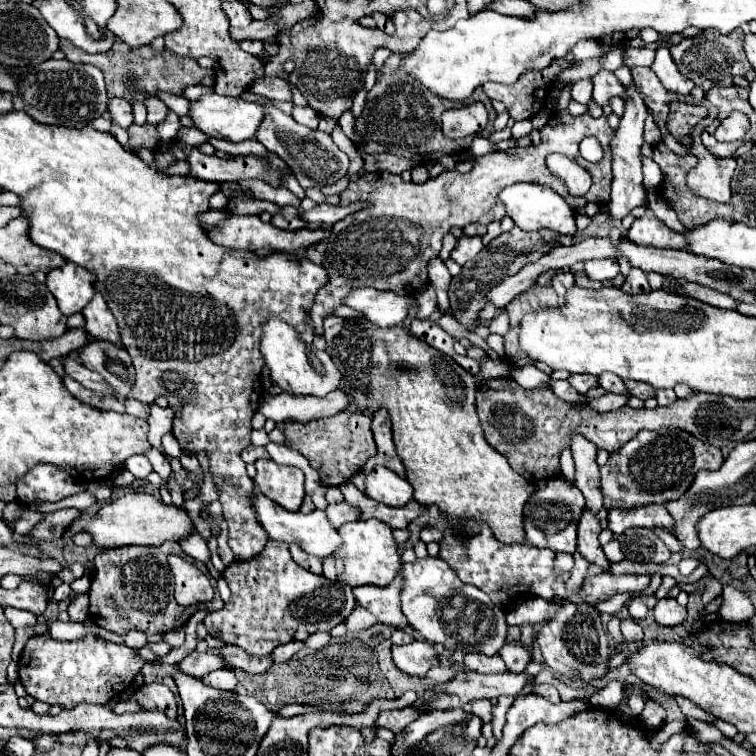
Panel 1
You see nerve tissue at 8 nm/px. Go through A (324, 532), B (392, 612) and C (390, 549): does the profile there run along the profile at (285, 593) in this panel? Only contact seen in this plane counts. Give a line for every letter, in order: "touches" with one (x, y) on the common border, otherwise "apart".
A: touches (279, 540)
B: touches (353, 595)
C: touches (335, 582)

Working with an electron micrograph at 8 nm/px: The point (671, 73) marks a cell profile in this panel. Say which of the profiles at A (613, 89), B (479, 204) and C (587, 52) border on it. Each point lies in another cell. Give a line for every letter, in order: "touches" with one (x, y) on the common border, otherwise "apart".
A: apart
B: apart
C: apart

